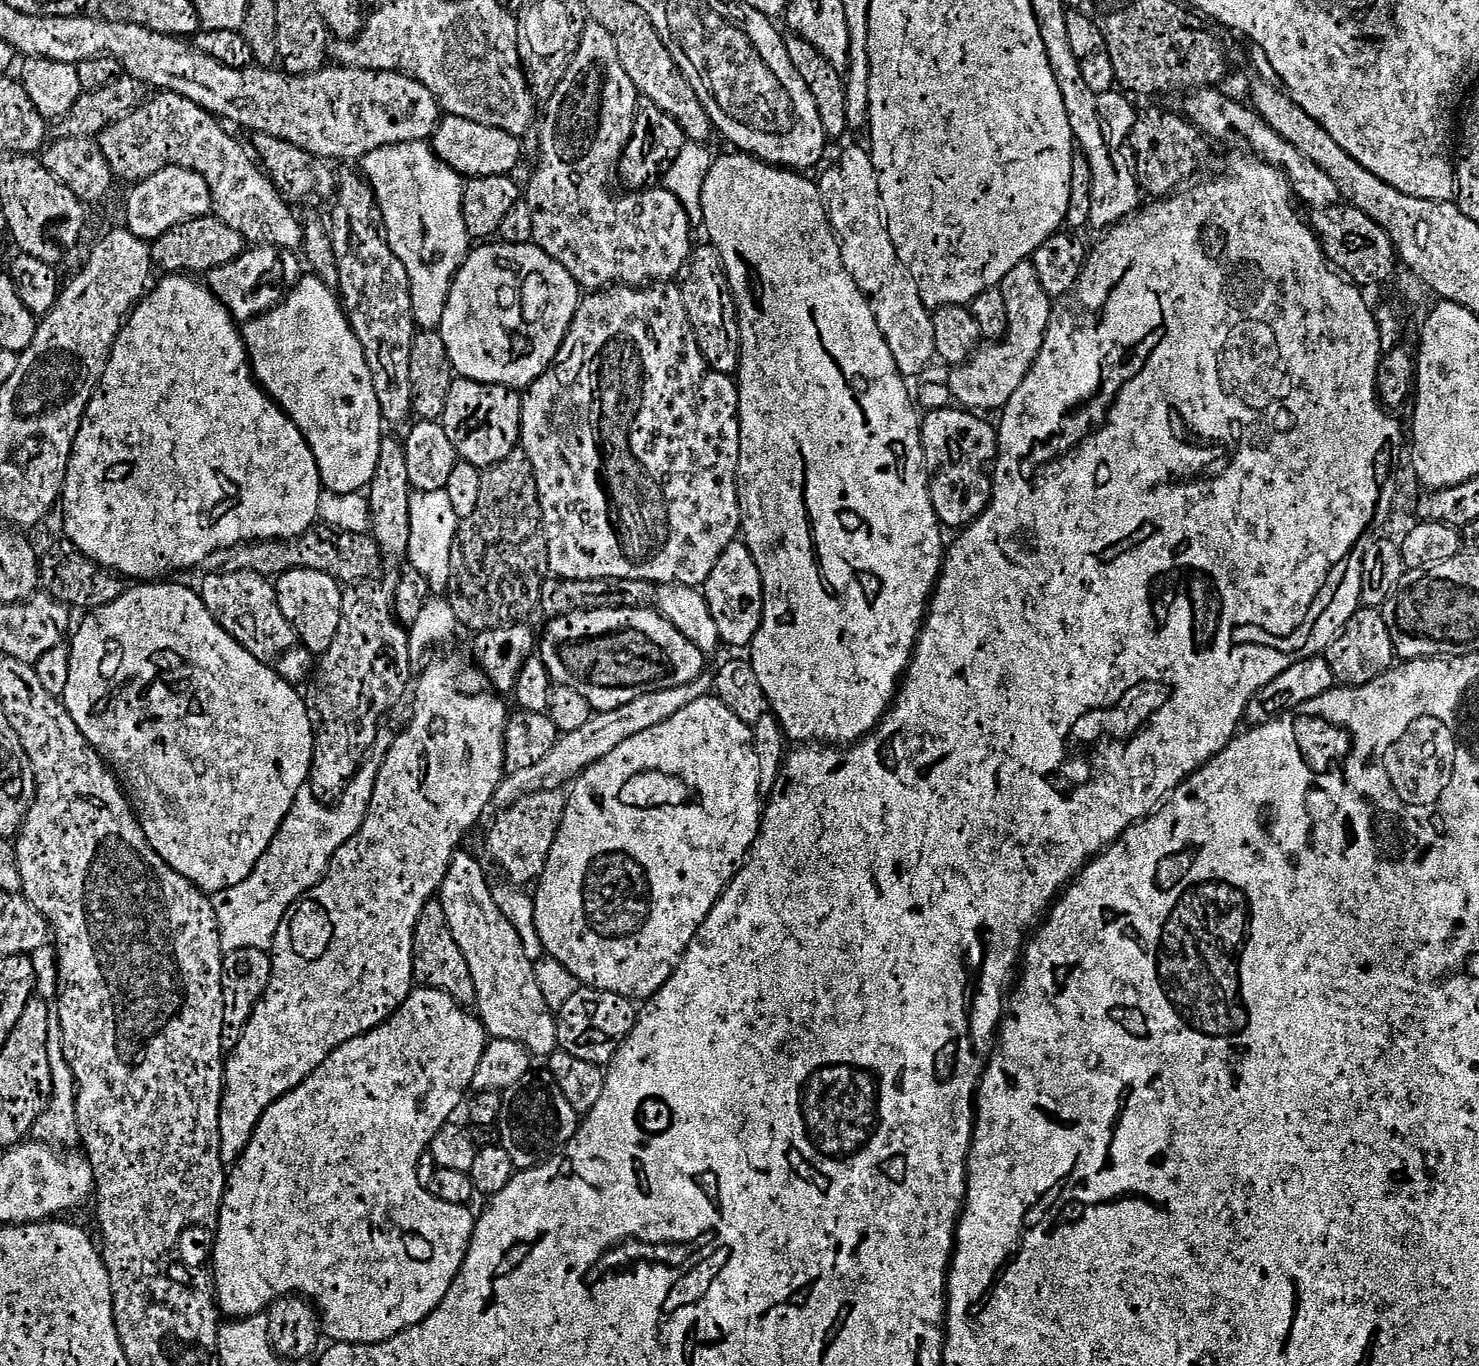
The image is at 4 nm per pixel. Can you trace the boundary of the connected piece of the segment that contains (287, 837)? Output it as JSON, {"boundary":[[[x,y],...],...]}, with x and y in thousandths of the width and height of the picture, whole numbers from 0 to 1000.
{"boundary":[[[261,550],[249,551],[243,567],[224,590],[218,589],[211,581],[210,576],[205,577],[201,584],[199,584],[196,596],[193,596],[188,611],[185,611],[180,625],[177,625],[174,634],[172,634],[169,643],[143,657],[147,672],[149,691],[152,698],[167,694],[183,695],[188,678],[191,678],[191,672],[193,672],[198,663],[218,643],[226,625],[229,625],[229,622],[237,616],[245,605],[250,593],[250,584],[253,581],[256,564],[258,564],[258,558],[261,558]]]}

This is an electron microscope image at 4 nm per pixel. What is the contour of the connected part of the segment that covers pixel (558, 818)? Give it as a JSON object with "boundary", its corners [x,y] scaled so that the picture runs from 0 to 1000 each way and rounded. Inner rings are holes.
{"boundary":[[[371,576],[368,580],[350,583],[344,592],[336,596],[330,609],[329,626],[335,630],[341,642],[352,649],[359,648],[367,641],[372,622],[375,622],[375,613],[377,613],[377,608],[383,596],[383,582],[378,576]]]}

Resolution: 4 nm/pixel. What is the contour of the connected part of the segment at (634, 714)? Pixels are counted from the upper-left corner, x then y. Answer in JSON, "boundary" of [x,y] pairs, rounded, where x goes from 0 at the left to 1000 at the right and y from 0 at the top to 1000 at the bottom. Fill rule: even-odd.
{"boundary":[[[477,490],[472,496],[469,496],[469,499],[464,499],[464,502],[456,502],[453,505],[442,505],[439,508],[434,508],[434,511],[429,511],[429,514],[423,514],[423,517],[418,517],[418,520],[403,521],[399,526],[399,529],[396,529],[396,531],[379,538],[372,554],[374,570],[373,572],[379,575],[389,572],[389,569],[402,558],[410,555],[410,552],[412,552],[415,546],[421,546],[423,540],[429,540],[429,537],[434,537],[436,534],[439,534],[439,531],[445,531],[447,529],[450,529],[450,526],[456,526],[458,520],[464,520],[467,514],[477,512],[482,504],[482,493]]]}

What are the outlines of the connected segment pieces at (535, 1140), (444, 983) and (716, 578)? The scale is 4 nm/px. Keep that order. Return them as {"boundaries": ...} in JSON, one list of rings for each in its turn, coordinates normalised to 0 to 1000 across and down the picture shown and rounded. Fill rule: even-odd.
{"boundaries":[[[[358,783],[339,800],[341,806],[337,835],[350,857],[363,855],[379,843],[388,833],[394,819],[393,815],[389,814],[385,807],[383,807],[383,801],[380,801],[380,795],[377,795],[373,786],[370,783],[362,784]]],[[[293,657],[285,663],[285,669],[283,672],[283,678],[280,684],[280,698],[279,699],[279,710],[281,717],[286,723],[295,723],[304,731],[314,736],[321,736],[322,725],[320,716],[318,716],[318,707],[315,707],[315,701],[310,690],[307,690],[307,684],[304,681],[304,675],[302,675],[302,666],[299,666],[299,660]]],[[[496,397],[488,403],[488,408],[483,411],[483,417],[480,417],[480,423],[475,433],[480,444],[480,449],[483,449],[483,455],[485,458],[487,468],[492,471],[508,472],[513,464],[513,458],[517,449],[517,430],[515,420],[513,420],[511,407],[507,406],[505,398]]]]}

